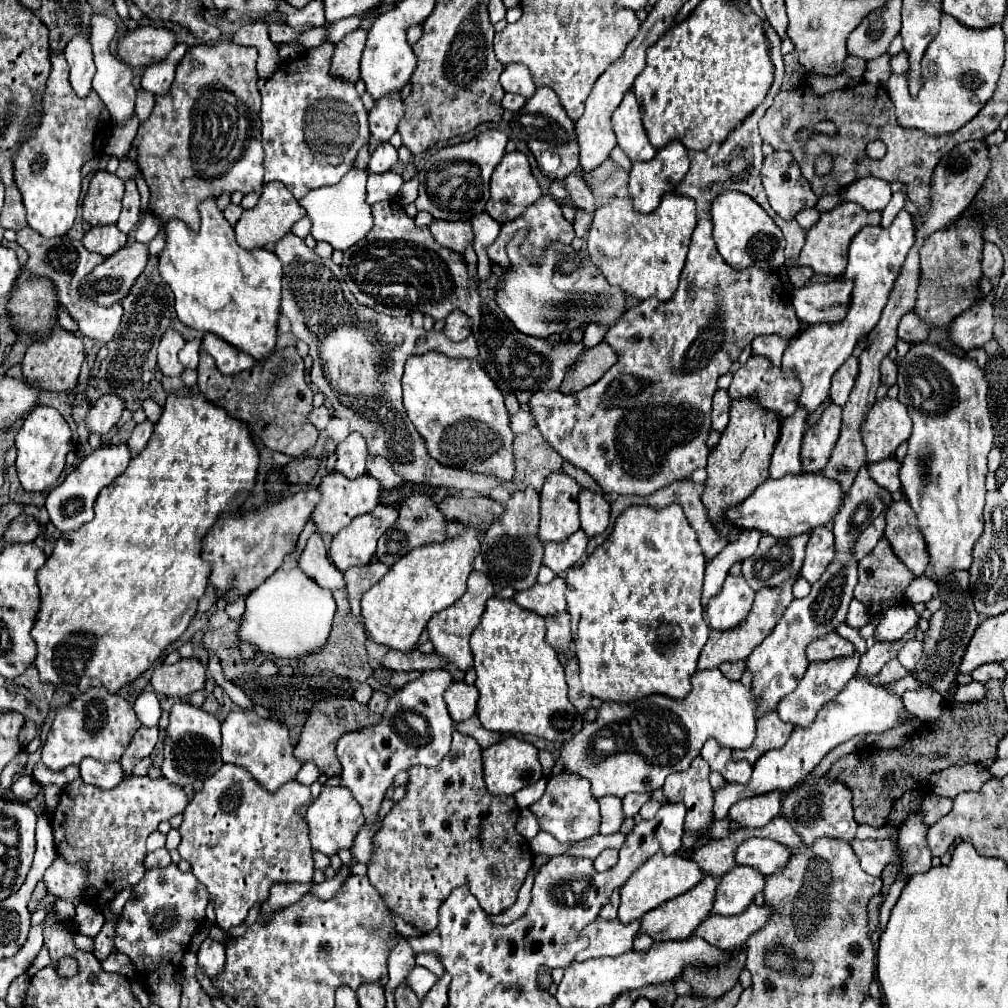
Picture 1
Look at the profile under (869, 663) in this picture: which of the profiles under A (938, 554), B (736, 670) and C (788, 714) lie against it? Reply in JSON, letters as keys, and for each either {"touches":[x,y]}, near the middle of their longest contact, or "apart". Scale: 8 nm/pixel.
{"A":"apart","B":"apart","C":{"touches":[858,664]}}

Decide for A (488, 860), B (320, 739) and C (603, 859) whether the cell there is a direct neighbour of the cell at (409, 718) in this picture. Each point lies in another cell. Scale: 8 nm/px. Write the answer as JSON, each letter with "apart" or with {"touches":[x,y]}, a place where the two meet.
{"A":{"touches":[440,760]},"B":{"touches":[350,732]},"C":"apart"}

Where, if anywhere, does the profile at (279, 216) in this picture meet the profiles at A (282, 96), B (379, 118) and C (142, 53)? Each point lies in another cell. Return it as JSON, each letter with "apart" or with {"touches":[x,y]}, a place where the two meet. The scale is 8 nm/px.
{"A":{"touches":[286,187]},"B":"apart","C":"apart"}

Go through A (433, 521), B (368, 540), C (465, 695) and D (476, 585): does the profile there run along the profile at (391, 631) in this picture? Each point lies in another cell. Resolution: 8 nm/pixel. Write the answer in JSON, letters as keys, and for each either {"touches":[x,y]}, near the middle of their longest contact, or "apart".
{"A":{"touches":[416,547]},"B":"apart","C":"apart","D":{"touches":[454,602]}}

